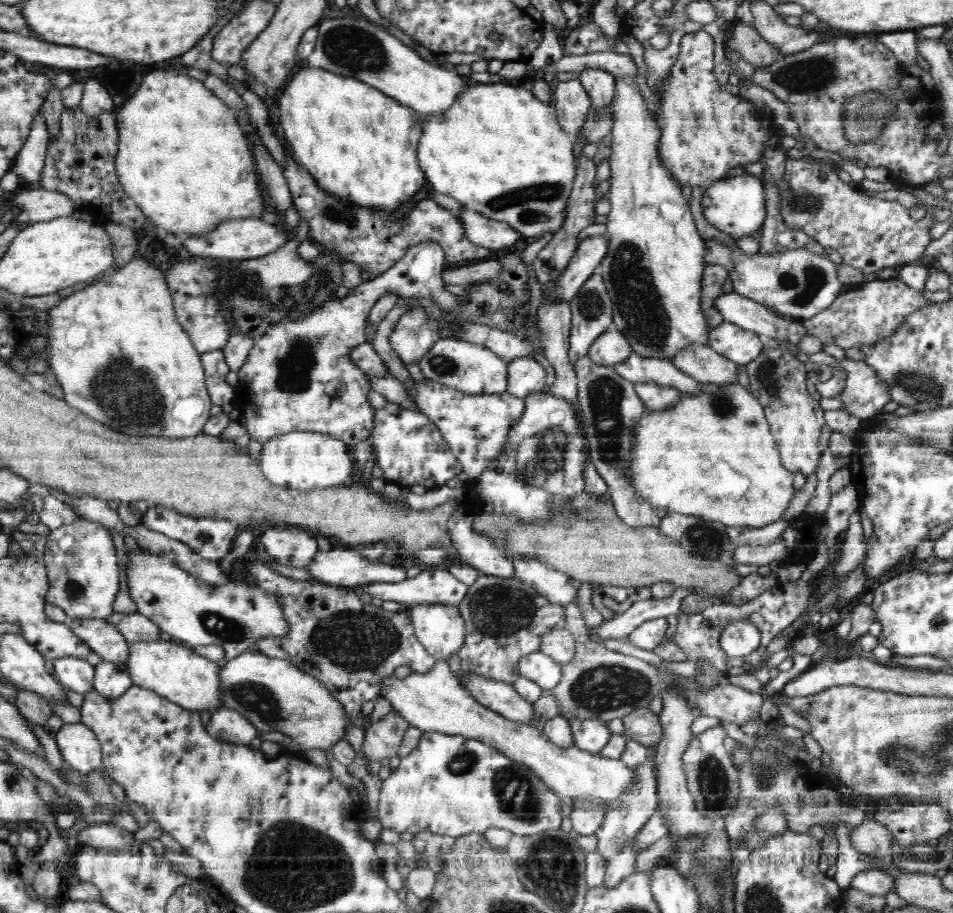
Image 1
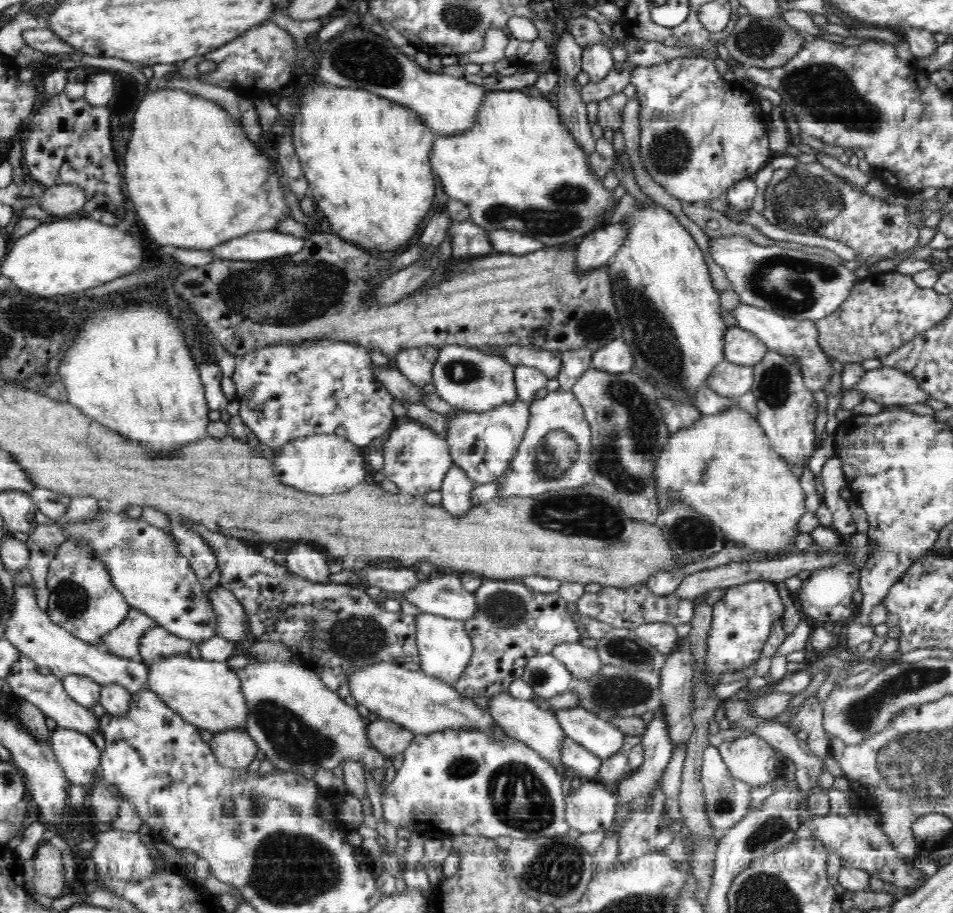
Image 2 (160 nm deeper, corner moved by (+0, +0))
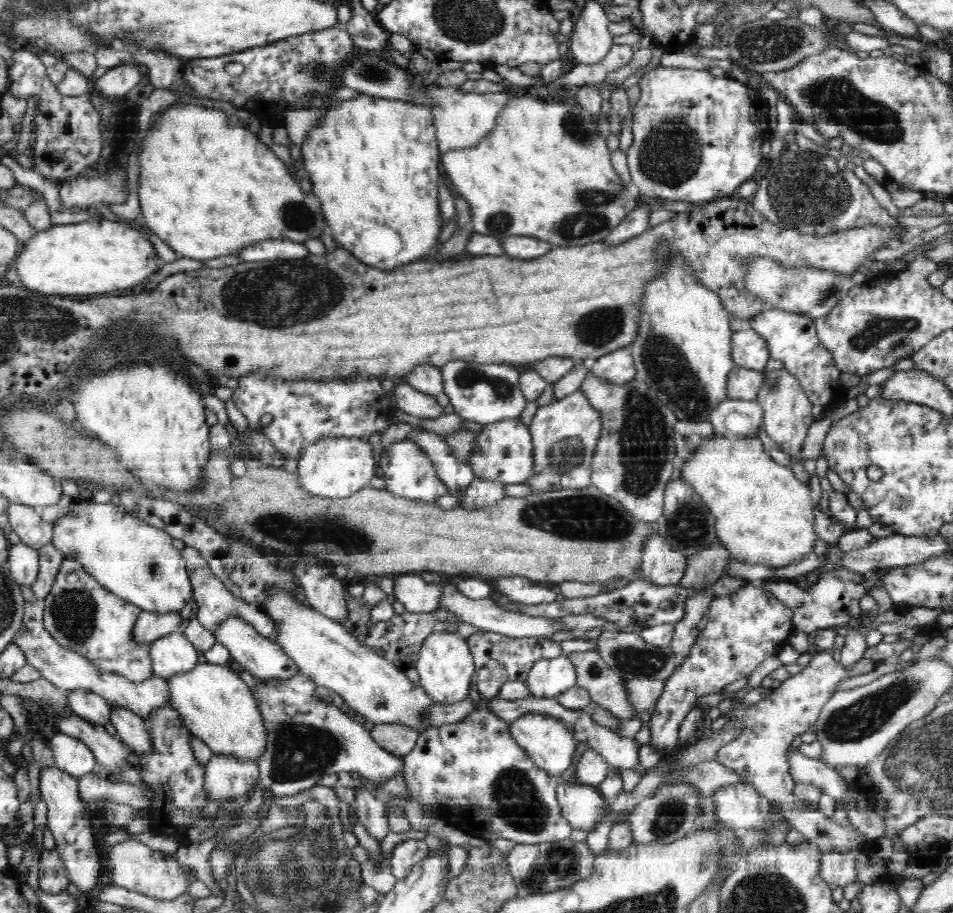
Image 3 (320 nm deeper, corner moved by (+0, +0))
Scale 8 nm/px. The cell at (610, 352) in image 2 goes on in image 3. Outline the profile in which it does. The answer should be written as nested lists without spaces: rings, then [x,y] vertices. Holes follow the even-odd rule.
[[[620,348],[608,355],[594,360],[592,374],[612,382],[612,385],[624,385],[637,376],[635,363],[629,348]]]

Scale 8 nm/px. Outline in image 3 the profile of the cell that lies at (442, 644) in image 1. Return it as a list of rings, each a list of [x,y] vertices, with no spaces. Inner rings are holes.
[[[458,631],[430,633],[421,646],[415,668],[420,677],[421,687],[426,689],[428,696],[435,700],[435,704],[456,704],[469,696],[475,662],[470,645]]]

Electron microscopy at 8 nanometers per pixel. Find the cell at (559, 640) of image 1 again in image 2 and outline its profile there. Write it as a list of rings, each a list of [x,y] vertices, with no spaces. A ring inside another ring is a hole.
[[[579,640],[560,641],[560,644],[552,648],[551,653],[578,680],[590,680],[602,664],[597,651],[582,645]]]

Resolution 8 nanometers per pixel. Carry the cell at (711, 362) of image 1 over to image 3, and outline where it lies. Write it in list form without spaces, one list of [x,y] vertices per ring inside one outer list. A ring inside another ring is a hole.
[[[734,366],[728,376],[726,395],[730,399],[754,401],[764,385],[765,374],[743,367]]]

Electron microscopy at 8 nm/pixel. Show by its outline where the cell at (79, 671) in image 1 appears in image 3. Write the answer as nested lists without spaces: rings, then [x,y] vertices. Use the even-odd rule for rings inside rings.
[[[78,688],[78,690],[70,691],[67,698],[68,710],[84,718],[86,722],[104,727],[110,720],[111,706],[103,696]]]

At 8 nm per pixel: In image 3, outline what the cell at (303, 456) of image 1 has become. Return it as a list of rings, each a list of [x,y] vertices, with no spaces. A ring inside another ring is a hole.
[[[333,437],[321,439],[316,444],[310,444],[298,458],[297,478],[300,486],[313,495],[329,499],[342,499],[358,492],[361,488],[370,486],[370,480],[376,476],[376,452],[367,440],[352,439],[345,437]]]

